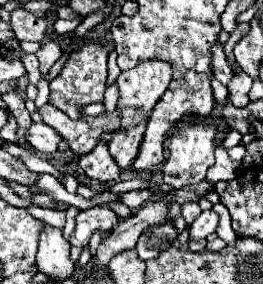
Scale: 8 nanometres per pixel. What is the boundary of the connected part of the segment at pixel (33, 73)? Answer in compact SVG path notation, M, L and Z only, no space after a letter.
M23 55L23 57L21 57L21 61L25 63L29 83L37 85L41 79L47 79L47 75L43 75L43 73L39 71L39 63L37 63L37 57L35 57L35 55Z

